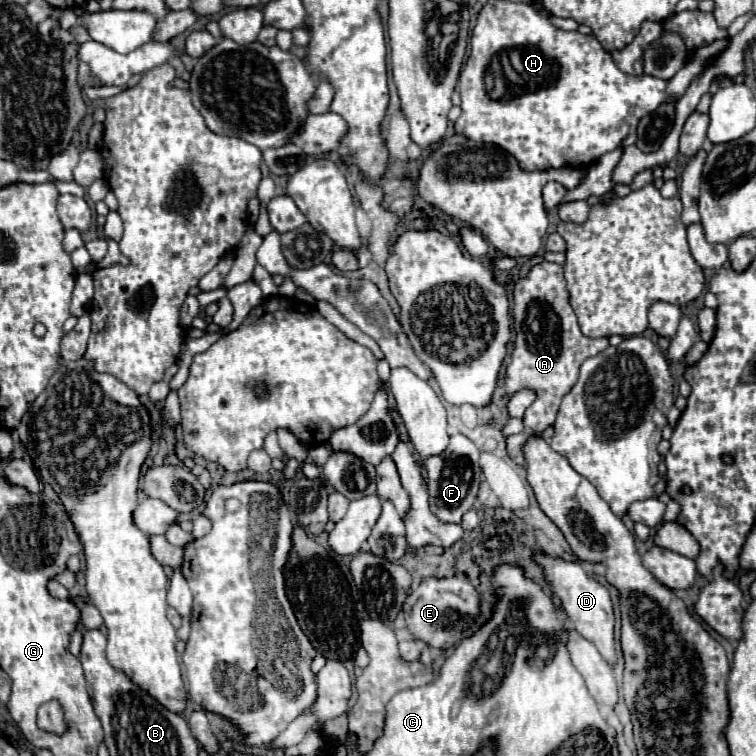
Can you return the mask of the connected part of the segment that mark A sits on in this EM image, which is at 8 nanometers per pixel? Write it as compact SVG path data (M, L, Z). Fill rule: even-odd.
M543 260L533 266L525 278L515 280L513 286L513 320L515 344L511 362L505 372L505 390L513 396L519 390L533 390L535 400L523 416L523 424L533 434L541 434L555 422L561 398L575 386L581 364L597 356L609 346L607 338L587 338L581 334L575 312L565 290L563 266Z

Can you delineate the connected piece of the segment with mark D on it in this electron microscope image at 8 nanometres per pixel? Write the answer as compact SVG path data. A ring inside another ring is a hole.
M535 554L535 560L545 568L545 576L551 584L553 594L557 594L563 602L563 608L573 624L573 628L587 638L589 642L593 642L597 646L597 650L601 652L601 656L605 658L605 662L609 666L617 664L617 652L615 652L615 614L613 614L613 602L611 602L611 594L609 588L605 584L601 584L599 580L595 580L593 576L589 576L581 564L577 562L567 562L549 554Z

